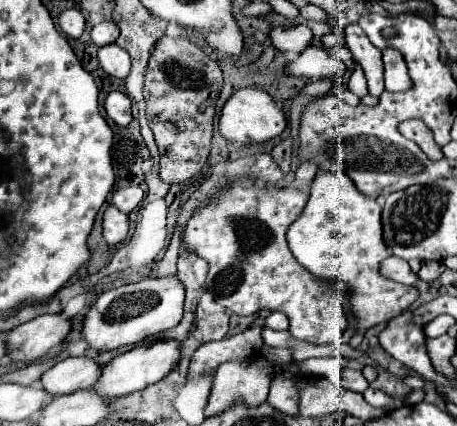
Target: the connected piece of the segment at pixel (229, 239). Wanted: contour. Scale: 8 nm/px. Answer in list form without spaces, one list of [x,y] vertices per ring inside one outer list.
[[[249,178],[229,180],[223,188],[209,194],[209,202],[201,206],[197,214],[187,222],[183,240],[191,252],[195,252],[197,256],[203,256],[209,262],[205,288],[231,314],[239,314],[239,316],[255,314],[263,308],[279,310],[287,314],[289,332],[295,340],[301,340],[307,344],[337,344],[341,336],[345,334],[345,330],[349,328],[349,314],[345,310],[345,290],[341,288],[339,282],[335,282],[335,290],[333,290],[335,294],[325,294],[331,284],[315,278],[305,268],[301,268],[285,240],[289,224],[297,220],[297,216],[305,208],[307,198],[309,198],[307,190],[279,188],[275,192],[267,192],[263,188],[257,188],[253,180]]]

